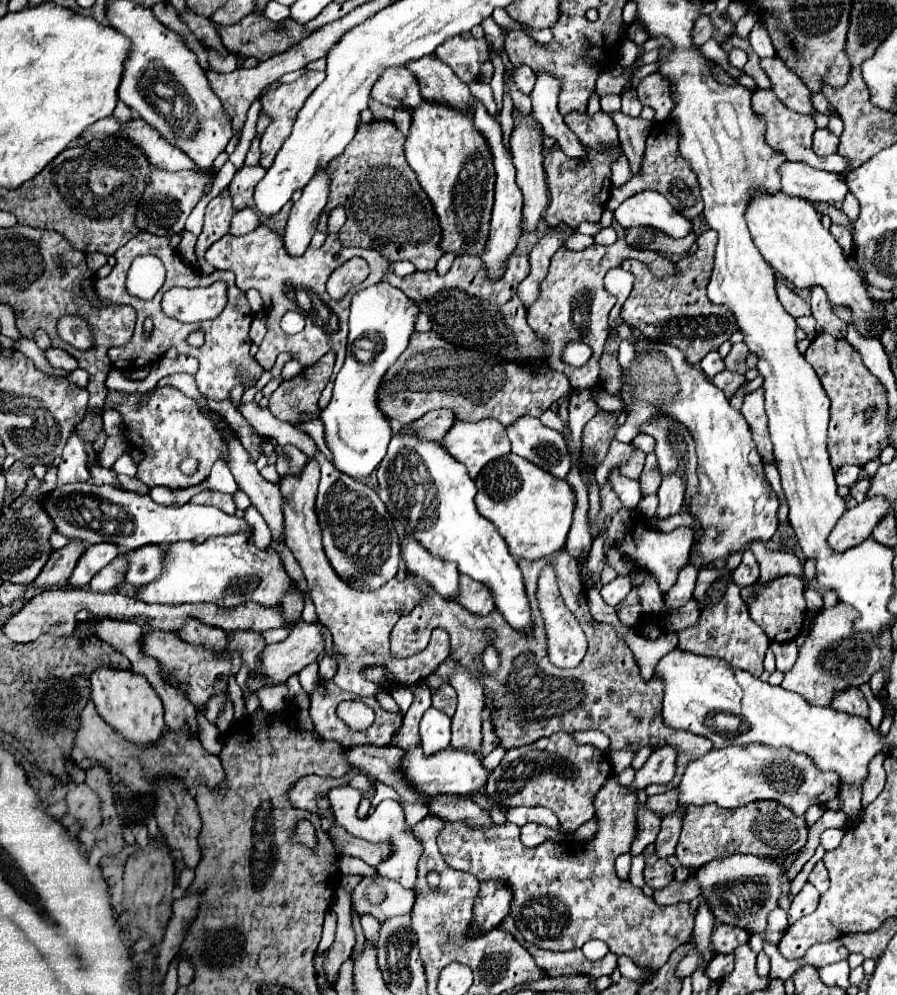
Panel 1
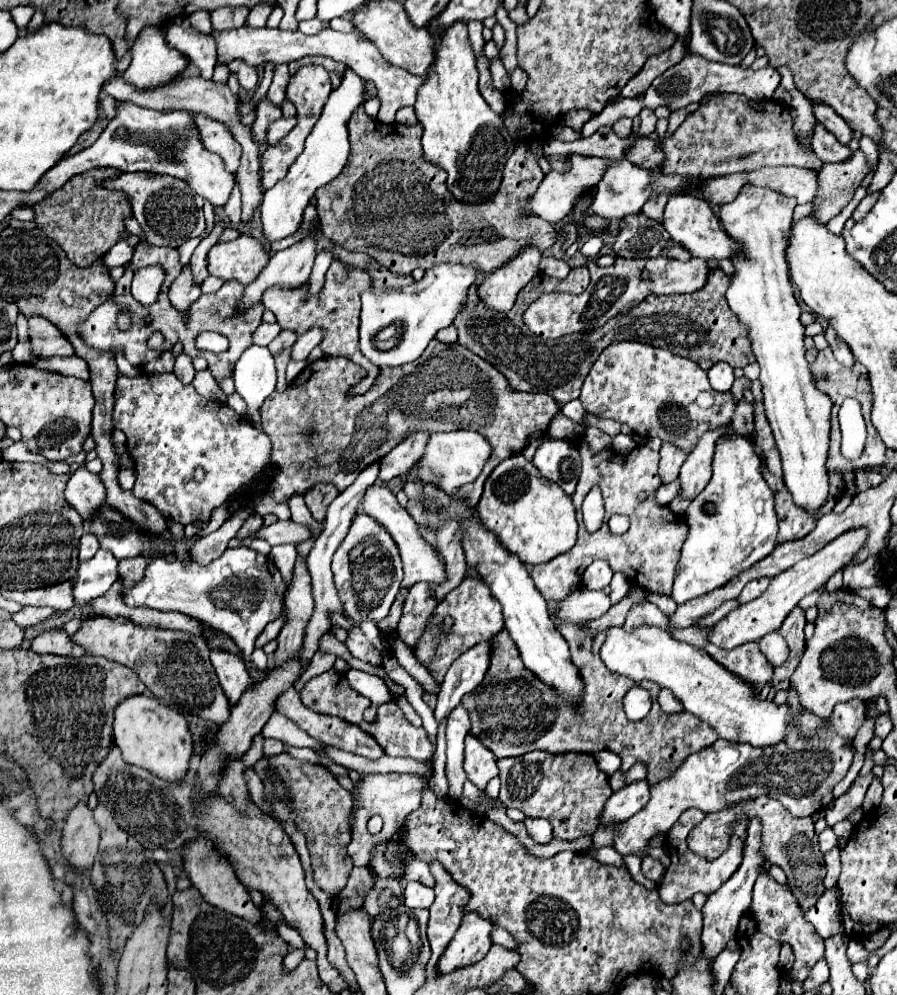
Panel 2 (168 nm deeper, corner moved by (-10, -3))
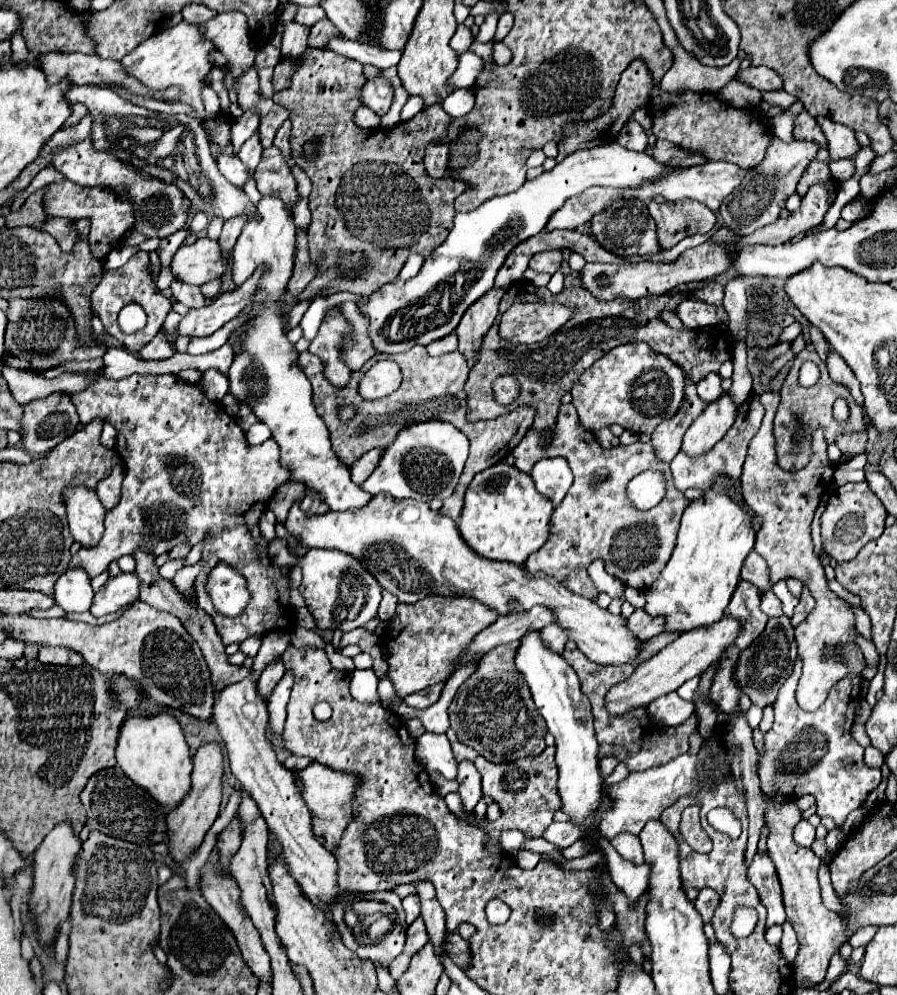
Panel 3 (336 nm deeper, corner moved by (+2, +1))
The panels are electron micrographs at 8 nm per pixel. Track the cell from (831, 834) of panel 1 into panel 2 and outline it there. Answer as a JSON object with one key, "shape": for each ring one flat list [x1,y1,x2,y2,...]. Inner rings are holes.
{"shape":[[826,828,826,830,822,830,822,832,818,834,818,846,820,846,822,852,828,852,830,848,838,846,838,838,836,838,836,834,832,832,832,828]]}

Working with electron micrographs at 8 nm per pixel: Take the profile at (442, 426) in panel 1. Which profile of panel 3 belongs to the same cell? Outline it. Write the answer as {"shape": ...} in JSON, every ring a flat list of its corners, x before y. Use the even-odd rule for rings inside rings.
{"shape":[[374,448,370,452,366,452,360,460,356,460,356,464,350,466,352,472,352,482,356,484,364,484,368,480,368,476,378,468,380,464,380,456,384,454,384,448]]}

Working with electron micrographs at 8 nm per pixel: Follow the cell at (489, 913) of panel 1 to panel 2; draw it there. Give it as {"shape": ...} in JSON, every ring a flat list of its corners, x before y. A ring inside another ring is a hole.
{"shape":[[466,912,456,936,452,938,452,944,448,944,444,956,440,956,438,960,438,972,448,974,454,972,456,968,480,962,492,946,490,942,492,928,494,924,490,920,484,920,474,912]]}

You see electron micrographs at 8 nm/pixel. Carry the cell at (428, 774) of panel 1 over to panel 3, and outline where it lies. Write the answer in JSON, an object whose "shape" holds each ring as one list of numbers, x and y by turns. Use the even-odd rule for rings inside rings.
{"shape":[[310,762,304,770,298,770,296,776,304,784,300,794,302,794,304,802,308,804,308,808,312,812,312,824,314,824,316,838,320,840,320,844,328,852,336,852,348,824,354,820,352,818,352,800,354,800,354,794,356,794,356,786,360,786,360,774,338,772,338,770,332,770,324,764]]}

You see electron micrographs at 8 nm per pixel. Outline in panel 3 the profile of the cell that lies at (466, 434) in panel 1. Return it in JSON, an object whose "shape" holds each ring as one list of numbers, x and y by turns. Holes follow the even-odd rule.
{"shape":[[440,420,412,424,410,428,402,430,398,438,386,448,378,468,366,480,366,484,362,484,362,488,372,496,390,492,394,498,414,498,420,502,444,500,454,492,466,458,468,438,452,424,444,424],[446,462,450,470,446,470]]}

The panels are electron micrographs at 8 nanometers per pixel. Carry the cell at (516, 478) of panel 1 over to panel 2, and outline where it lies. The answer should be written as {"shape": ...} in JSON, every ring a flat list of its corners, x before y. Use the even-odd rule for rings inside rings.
{"shape":[[522,454,504,460,492,470,478,502,478,516,500,544,512,550,524,564,544,564,568,552,576,542,578,524,570,496,558,484,542,478,538,468]]}

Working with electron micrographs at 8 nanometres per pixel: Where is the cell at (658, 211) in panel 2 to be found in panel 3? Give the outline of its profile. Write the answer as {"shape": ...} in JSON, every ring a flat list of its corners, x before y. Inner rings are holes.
{"shape":[[686,200,686,202,648,202,650,216,656,220,658,240,664,248,672,248,686,236,706,234,714,228,716,216,704,204]]}

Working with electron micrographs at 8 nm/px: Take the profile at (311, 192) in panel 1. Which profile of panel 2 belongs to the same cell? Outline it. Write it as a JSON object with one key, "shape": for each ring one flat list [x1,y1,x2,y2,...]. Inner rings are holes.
{"shape":[[312,230,308,238,304,238,302,242,272,254,268,266,258,274,258,278,252,284,244,288,238,308,248,310,260,304,262,294,272,286,280,286,288,290,300,288,310,276,316,258,314,250,316,250,316,230]]}

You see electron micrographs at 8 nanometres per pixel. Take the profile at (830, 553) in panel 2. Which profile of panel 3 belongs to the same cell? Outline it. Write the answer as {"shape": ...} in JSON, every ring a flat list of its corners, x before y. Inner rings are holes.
{"shape":[[724,614,718,622,714,622,710,626,702,626,702,628,694,628,694,630,682,632,672,644,662,648,650,660,642,662,628,680,616,684,606,694,606,708,608,708,608,712,624,714,624,712,628,712,632,708,648,706,658,696,664,696,668,692,678,690,686,680,702,674,710,664,718,662,720,656,728,648,734,646,734,640,738,638,740,632,742,632,742,622,738,618,734,618,734,616,730,616,730,614]]}

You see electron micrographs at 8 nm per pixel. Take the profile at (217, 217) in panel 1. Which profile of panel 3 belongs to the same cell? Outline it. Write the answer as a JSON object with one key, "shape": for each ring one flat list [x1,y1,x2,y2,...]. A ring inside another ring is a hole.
{"shape":[[178,278,172,280,170,290,172,290,174,298,176,298,180,304,188,306,188,308,200,308,200,306,206,304,206,300,204,300,204,296,202,296,202,292,200,292,198,286,184,284,184,282,178,280]]}

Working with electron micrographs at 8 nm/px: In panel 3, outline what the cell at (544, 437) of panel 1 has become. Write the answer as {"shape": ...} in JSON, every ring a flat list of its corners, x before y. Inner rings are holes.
{"shape":[[542,458,534,464,532,478,540,494,548,496,554,506,558,506,572,484,572,470,566,458]]}

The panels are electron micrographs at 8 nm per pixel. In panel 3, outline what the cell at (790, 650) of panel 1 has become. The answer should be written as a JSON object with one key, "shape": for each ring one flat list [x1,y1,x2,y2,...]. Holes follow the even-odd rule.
{"shape":[[740,580,740,584,736,586,736,592,732,594,732,600,728,604,728,614,732,616,740,616,740,620,744,620,746,628,744,632,740,632,740,636,736,638,736,648,744,650,748,648,764,630,768,616,762,614,760,610,760,592,752,582]]}

